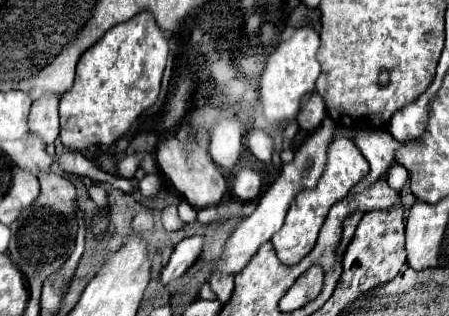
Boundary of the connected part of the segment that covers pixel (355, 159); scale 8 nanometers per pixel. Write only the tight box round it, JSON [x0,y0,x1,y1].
[271,128,369,264]

